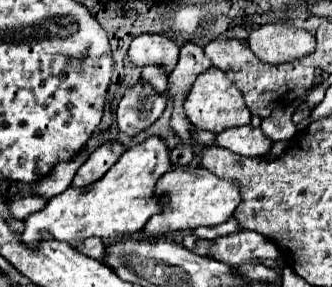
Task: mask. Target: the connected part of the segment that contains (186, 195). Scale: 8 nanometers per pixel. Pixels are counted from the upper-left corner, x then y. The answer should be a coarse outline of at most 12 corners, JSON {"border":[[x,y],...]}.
{"border":[[176,167],[156,189],[144,237],[224,223],[238,187],[204,167]]}

